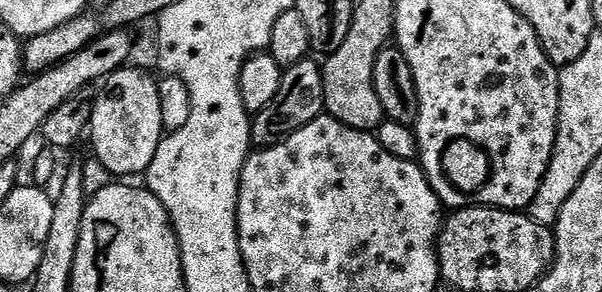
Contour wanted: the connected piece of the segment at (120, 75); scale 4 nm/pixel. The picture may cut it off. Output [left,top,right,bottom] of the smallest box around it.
[90,65,165,177]

